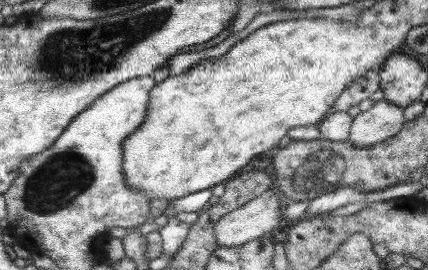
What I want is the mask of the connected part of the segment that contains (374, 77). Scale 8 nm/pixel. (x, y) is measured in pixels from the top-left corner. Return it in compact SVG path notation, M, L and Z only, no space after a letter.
M371 70L367 75L358 77L339 98L333 112L349 111L355 105L361 105L365 99L373 97L382 89L382 72Z

